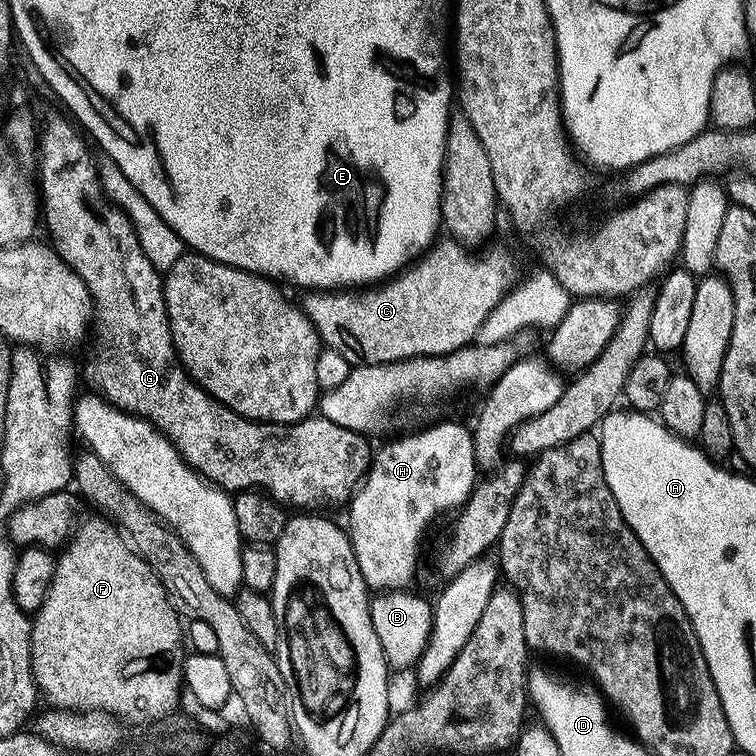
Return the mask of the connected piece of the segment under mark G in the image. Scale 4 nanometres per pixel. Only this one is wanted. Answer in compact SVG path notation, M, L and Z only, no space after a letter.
M48 112L39 121L37 131L37 147L36 156L38 160L38 172L40 174L40 200L42 204L42 218L48 222L48 228L52 231L51 243L56 252L64 259L65 264L76 273L76 277L86 286L86 290L92 299L92 311L94 313L94 332L96 328L96 336L105 344L108 349L101 354L97 360L92 360L84 368L84 376L82 372L82 380L89 384L93 393L99 394L108 401L109 404L116 408L121 408L130 416L140 416L143 420L149 420L152 425L160 432L168 437L168 441L172 443L178 451L180 457L189 464L195 472L200 473L206 480L212 481L218 488L224 489L229 494L237 494L248 489L259 489L263 493L267 493L281 506L289 506L288 504L316 504L319 500L329 500L332 504L343 505L355 493L358 485L368 475L368 468L372 465L374 448L368 445L368 436L363 432L355 432L346 426L338 426L338 422L330 422L326 417L319 414L305 416L303 420L294 422L293 424L264 424L261 420L247 420L245 416L239 416L233 408L227 408L220 400L215 400L213 396L201 388L191 376L184 370L180 357L176 354L176 348L172 344L172 335L170 334L170 326L168 325L168 315L166 314L166 302L164 301L164 282L162 272L151 265L150 259L146 258L146 254L142 252L142 247L138 242L138 235L134 232L134 226L122 209L117 208L111 201L105 199L100 189L100 179L97 174L97 165L95 159L86 148L85 142L82 140L83 135L79 129L69 120L69 122L58 112Z

